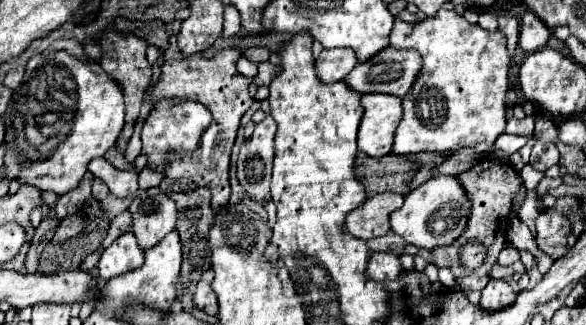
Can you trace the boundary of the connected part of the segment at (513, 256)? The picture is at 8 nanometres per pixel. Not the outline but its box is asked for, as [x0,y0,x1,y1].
[498,248,520,266]

